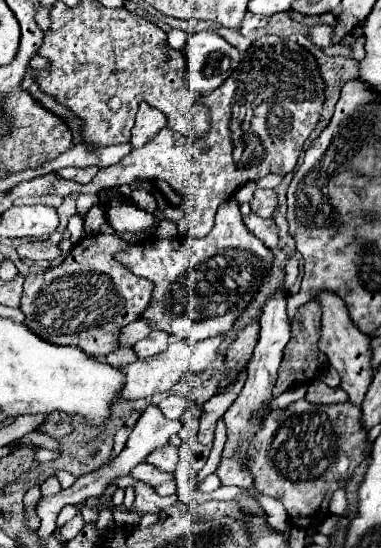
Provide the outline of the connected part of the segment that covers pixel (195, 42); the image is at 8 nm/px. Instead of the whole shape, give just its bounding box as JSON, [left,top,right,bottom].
[184,30,240,94]

